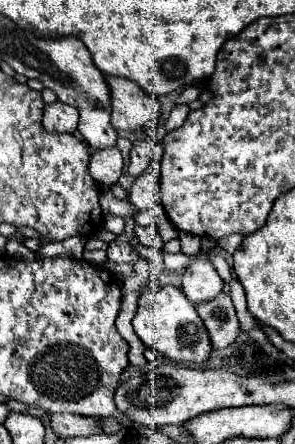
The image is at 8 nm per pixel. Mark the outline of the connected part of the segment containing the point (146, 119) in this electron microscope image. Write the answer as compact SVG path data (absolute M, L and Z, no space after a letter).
M107 76L107 84L113 102L111 124L117 130L137 132L141 128L157 128L161 106L153 96L149 96L149 92L131 80L115 76Z

